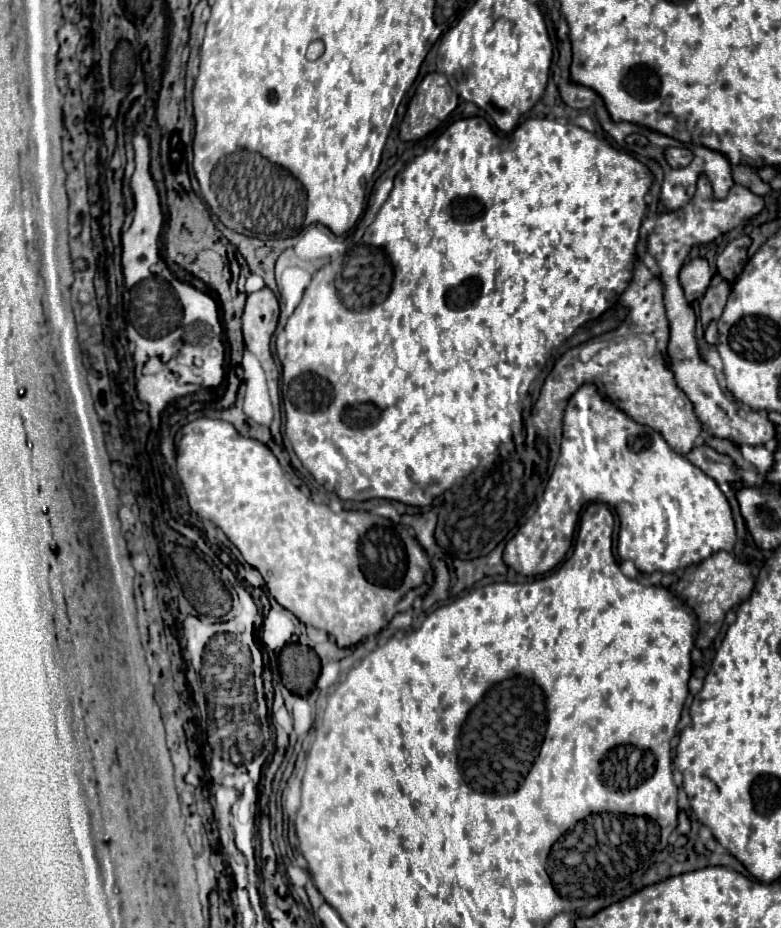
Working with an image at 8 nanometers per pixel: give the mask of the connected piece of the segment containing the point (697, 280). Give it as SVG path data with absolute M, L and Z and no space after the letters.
M694 258L686 262L684 268L680 270L680 284L684 288L688 302L702 298L710 280L712 280L712 272L706 258Z

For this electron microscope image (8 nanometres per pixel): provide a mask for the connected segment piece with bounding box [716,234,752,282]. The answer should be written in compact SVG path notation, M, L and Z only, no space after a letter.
M742 234L742 236L738 236L736 240L732 240L732 242L724 248L724 252L718 256L718 260L716 260L718 274L720 274L722 278L726 278L728 282L734 282L736 276L742 272L750 242L752 242L750 236L748 236L748 234Z

